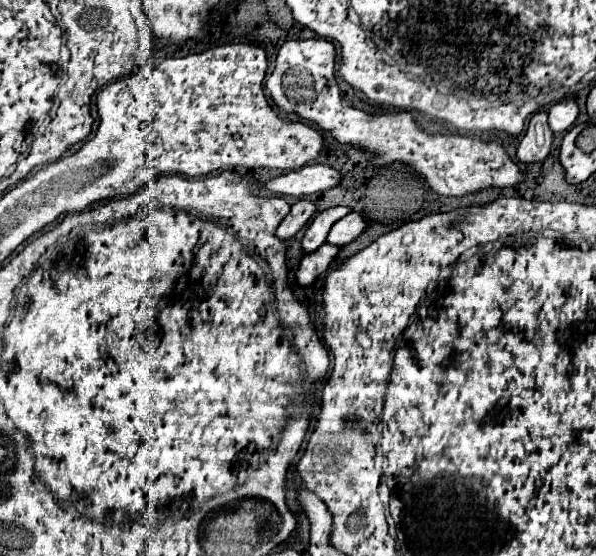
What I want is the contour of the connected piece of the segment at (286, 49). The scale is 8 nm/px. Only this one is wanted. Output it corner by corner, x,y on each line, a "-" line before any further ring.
321,37
283,43
275,59
275,71
267,79
267,89
275,105
285,113
297,113
305,119
315,121
339,143
375,151
377,167
395,161
411,165
427,181
427,185
441,195
461,197
485,187
513,187
515,183
523,181
519,167
495,141
483,143
475,137
465,135
427,135
419,129
411,113
371,117
363,111
343,105
341,91
335,81
335,57
335,45

